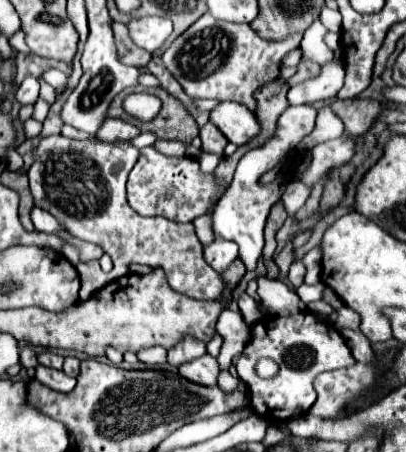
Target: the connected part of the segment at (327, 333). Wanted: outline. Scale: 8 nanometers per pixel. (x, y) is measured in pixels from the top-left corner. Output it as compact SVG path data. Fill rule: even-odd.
M309 311L295 313L289 317L263 319L251 329L251 341L245 345L239 355L235 369L239 379L251 391L251 407L257 415L275 421L287 421L293 415L307 413L315 401L313 379L323 371L343 369L347 365L355 365L355 359L345 343L345 339L323 321L317 321ZM269 357L279 365L279 371L273 379L257 379L255 365L259 359Z

